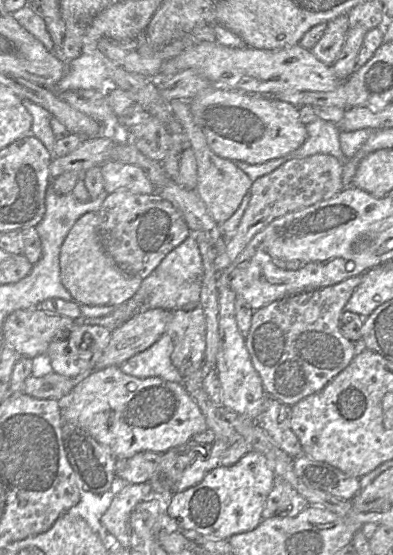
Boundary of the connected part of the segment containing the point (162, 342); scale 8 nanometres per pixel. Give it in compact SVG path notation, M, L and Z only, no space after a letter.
M164 333L149 348L133 355L119 367L125 374L138 378L159 377L183 384L183 377L171 361L172 350L172 339Z

